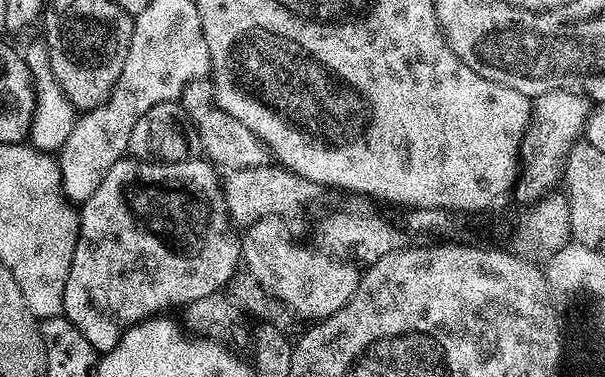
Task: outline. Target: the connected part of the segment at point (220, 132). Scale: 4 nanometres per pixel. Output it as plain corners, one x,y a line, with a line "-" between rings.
209,78
198,79
192,82
182,91
180,100
186,115
192,121
192,125
198,131
202,142
205,158
213,163
215,168
227,167
230,171
241,173
254,171
258,167
265,167
271,162
272,156
266,144
259,141
256,133
248,129
248,125
240,125
236,117
224,113
214,96
214,84

